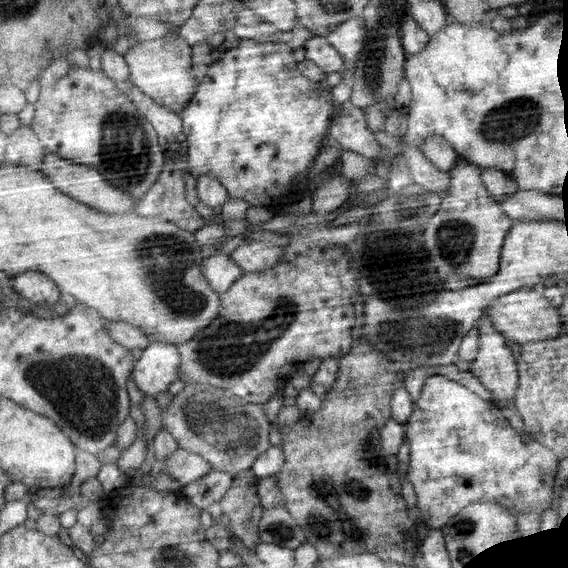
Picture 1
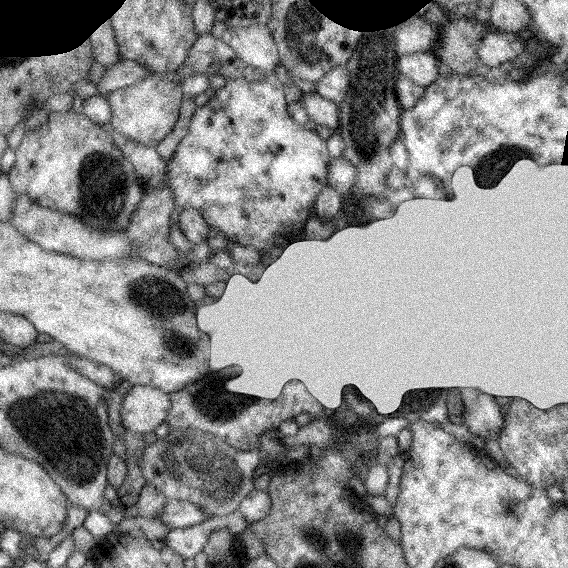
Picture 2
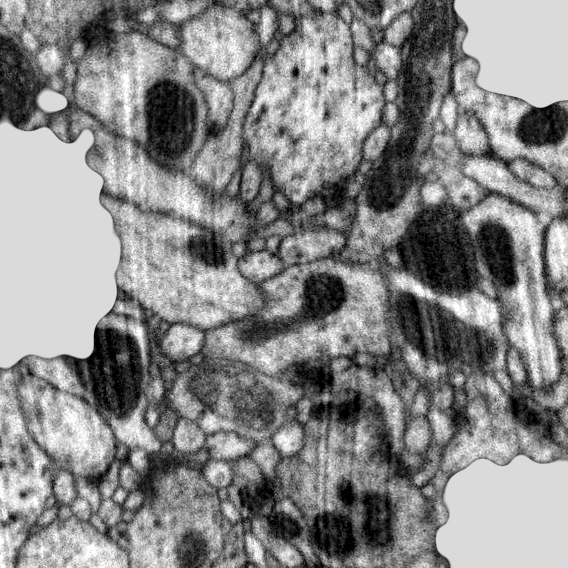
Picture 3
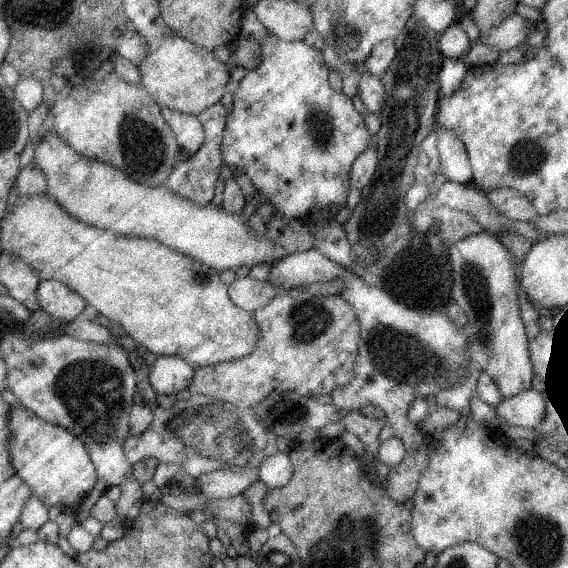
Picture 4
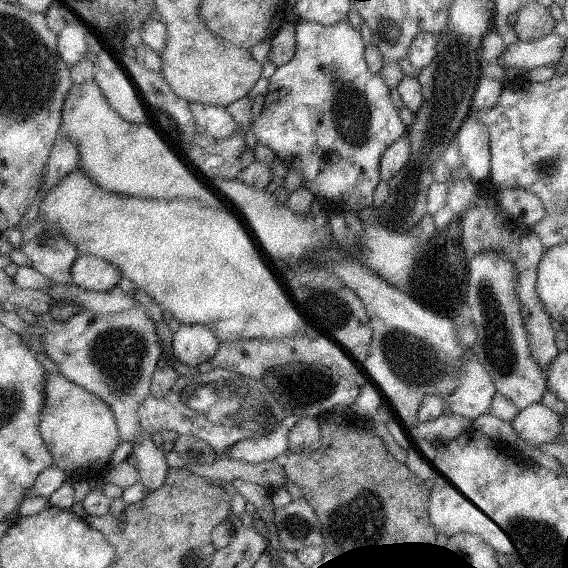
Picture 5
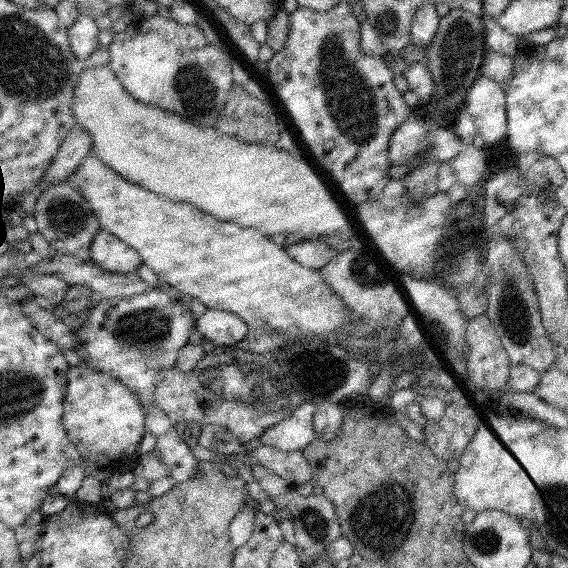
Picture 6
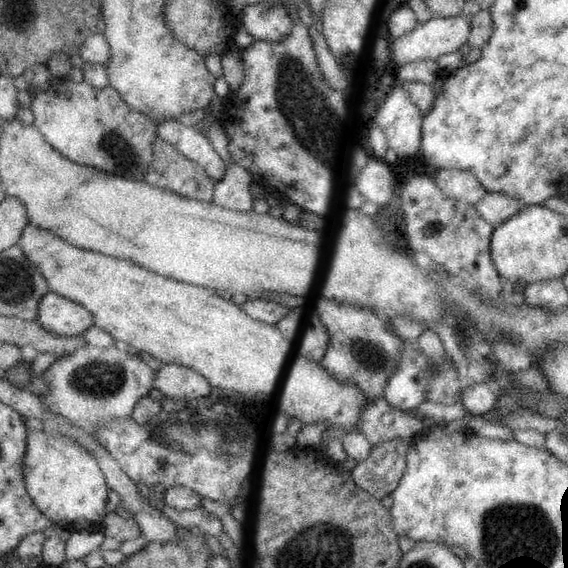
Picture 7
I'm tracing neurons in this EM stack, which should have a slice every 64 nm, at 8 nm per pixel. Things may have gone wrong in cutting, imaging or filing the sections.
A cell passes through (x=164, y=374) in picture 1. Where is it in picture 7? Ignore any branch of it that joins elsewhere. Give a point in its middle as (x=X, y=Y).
(x=177, y=382)

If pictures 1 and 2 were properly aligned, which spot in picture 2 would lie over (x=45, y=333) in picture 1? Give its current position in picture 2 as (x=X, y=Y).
(x=24, y=371)

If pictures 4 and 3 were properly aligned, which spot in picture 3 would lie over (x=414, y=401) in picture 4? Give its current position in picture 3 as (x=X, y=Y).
(x=444, y=378)

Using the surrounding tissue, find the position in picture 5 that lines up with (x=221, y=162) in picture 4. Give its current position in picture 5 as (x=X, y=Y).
(x=248, y=148)

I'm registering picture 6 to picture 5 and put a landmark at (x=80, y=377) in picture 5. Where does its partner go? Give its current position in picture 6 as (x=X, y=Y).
(x=99, y=366)

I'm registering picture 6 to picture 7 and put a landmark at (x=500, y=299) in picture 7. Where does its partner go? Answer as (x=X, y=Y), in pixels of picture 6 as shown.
(x=558, y=282)

